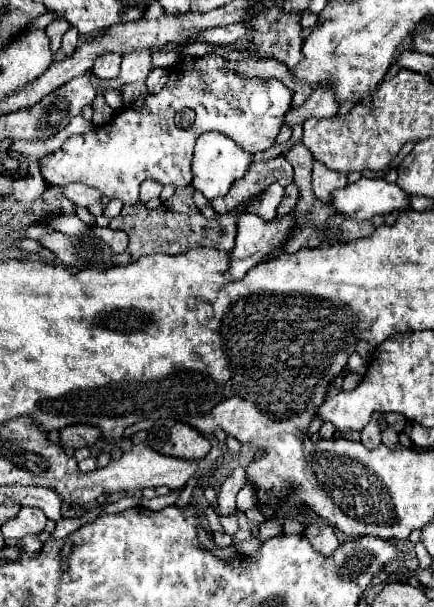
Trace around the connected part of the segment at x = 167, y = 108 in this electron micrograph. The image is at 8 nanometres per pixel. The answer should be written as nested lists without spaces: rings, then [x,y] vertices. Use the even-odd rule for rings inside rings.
[[[204,55],[204,57],[196,57],[190,61],[178,63],[170,71],[170,77],[168,77],[168,83],[164,85],[164,89],[158,95],[146,97],[142,111],[124,109],[124,111],[116,113],[116,117],[110,125],[110,131],[108,131],[108,127],[100,127],[98,131],[94,129],[94,131],[88,131],[82,135],[72,135],[64,141],[64,145],[58,151],[42,157],[40,159],[42,177],[50,185],[68,185],[68,183],[78,181],[88,187],[100,189],[100,193],[108,199],[120,199],[124,205],[136,205],[138,203],[138,189],[144,179],[158,179],[158,183],[162,183],[162,185],[172,183],[176,187],[186,187],[192,183],[192,167],[190,165],[192,165],[194,143],[206,131],[226,133],[228,137],[232,137],[238,145],[242,145],[250,153],[270,149],[274,145],[282,125],[284,125],[284,117],[290,109],[294,91],[290,91],[286,85],[282,85],[276,79],[272,79],[272,81],[242,79],[234,73],[224,73],[222,67],[224,67],[224,59],[218,55]],[[184,107],[190,107],[196,111],[196,121],[190,129],[178,129],[174,123],[174,113]]]

